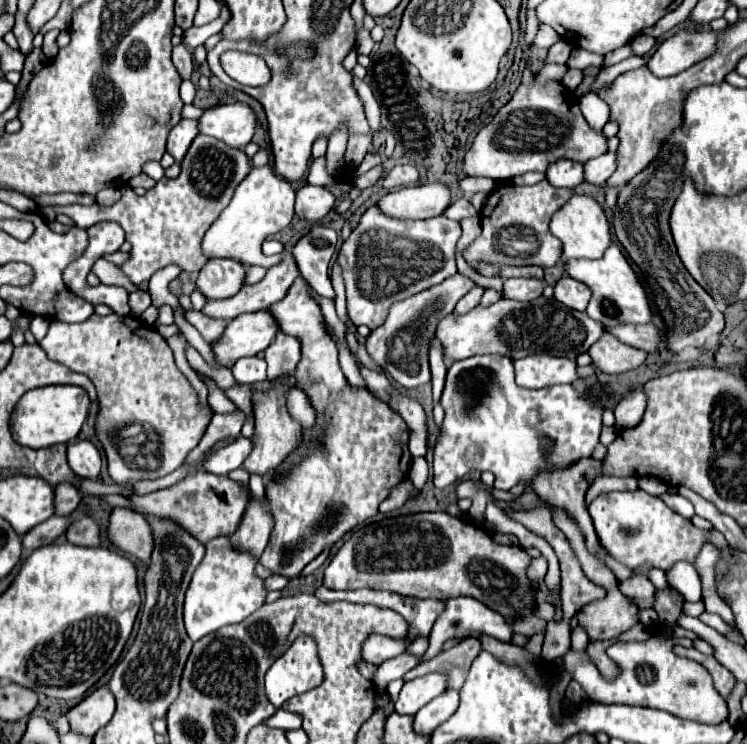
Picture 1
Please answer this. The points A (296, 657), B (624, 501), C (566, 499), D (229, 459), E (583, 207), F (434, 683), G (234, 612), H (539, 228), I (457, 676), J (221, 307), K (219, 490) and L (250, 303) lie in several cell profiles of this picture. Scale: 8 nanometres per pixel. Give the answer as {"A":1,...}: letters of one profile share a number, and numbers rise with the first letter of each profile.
{"A":1,"B":2,"C":3,"D":4,"E":5,"F":6,"G":7,"H":8,"I":9,"J":10,"K":11,"L":10}

